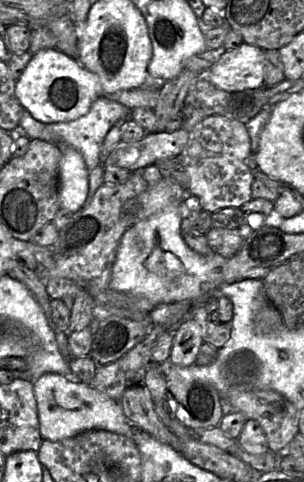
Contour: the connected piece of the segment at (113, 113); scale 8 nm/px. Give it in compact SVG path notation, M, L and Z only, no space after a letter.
M103 96L97 98L92 103L89 111L85 115L69 122L42 123L34 119L31 114L24 109L19 127L30 139L39 139L48 143L53 143L62 150L73 148L79 151L90 172L102 164L101 147L106 134L120 120L130 118L130 111L131 110L123 104Z

